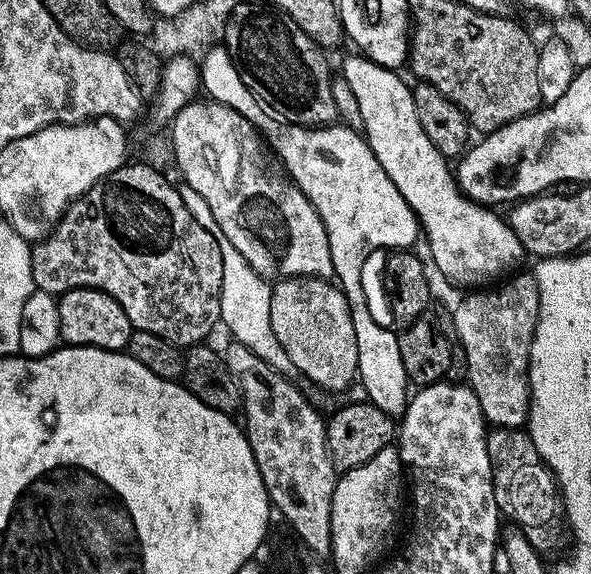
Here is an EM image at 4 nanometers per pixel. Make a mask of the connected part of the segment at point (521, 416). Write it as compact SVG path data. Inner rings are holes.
M526 274L526 276L518 276L515 280L510 280L507 284L505 282L499 283L499 288L491 287L489 290L474 290L466 296L454 308L454 332L458 335L458 340L462 343L462 348L466 351L466 368L470 371L470 380L468 379L469 387L474 389L478 395L478 401L482 407L482 415L491 425L500 428L517 428L521 429L527 423L530 414L530 347L532 346L532 338L534 331L538 325L538 281L534 279L533 275Z

